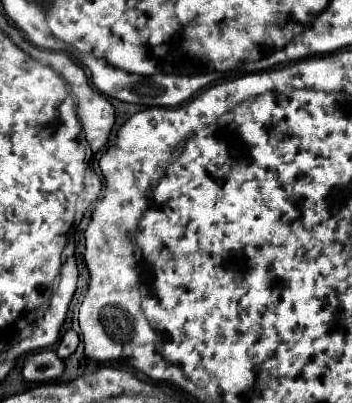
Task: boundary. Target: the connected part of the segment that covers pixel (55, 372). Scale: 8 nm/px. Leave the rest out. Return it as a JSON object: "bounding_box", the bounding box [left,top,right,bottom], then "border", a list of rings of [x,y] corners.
{"bounding_box":[22,349,64,383],"border":[[[44,349],[30,353],[22,363],[22,377],[30,383],[54,381],[62,375],[64,363],[53,350]]]}

